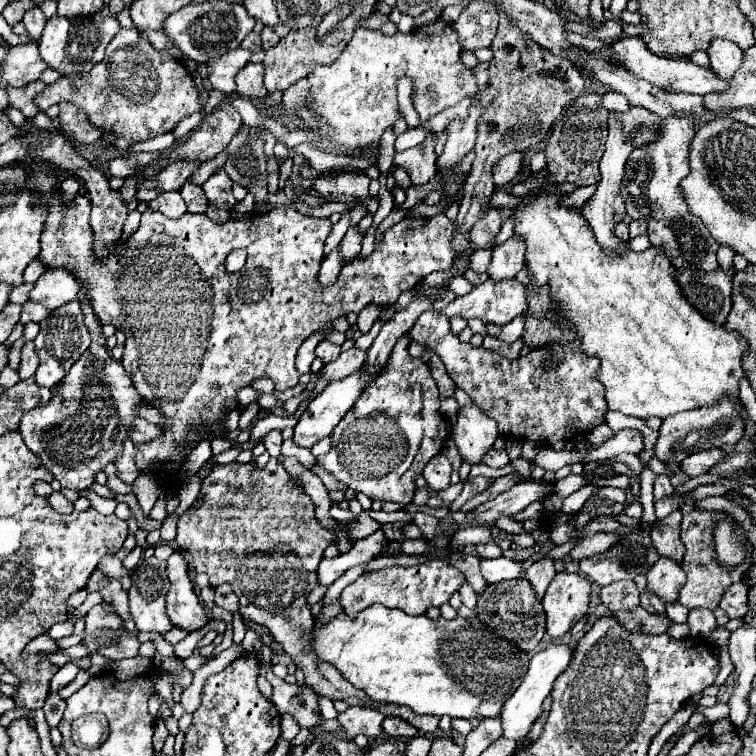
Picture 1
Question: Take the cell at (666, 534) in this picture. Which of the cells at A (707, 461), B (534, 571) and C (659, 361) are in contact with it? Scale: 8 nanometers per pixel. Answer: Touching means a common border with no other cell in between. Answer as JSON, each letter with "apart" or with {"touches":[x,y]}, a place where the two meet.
{"A":"apart","B":"apart","C":"apart"}

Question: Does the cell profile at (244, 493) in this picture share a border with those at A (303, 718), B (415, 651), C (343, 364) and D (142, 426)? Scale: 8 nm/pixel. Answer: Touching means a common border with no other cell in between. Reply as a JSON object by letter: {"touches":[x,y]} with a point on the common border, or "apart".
{"A":{"touches":[313,689]},"B":{"touches":[335,666]},"C":"apart","D":"apart"}

